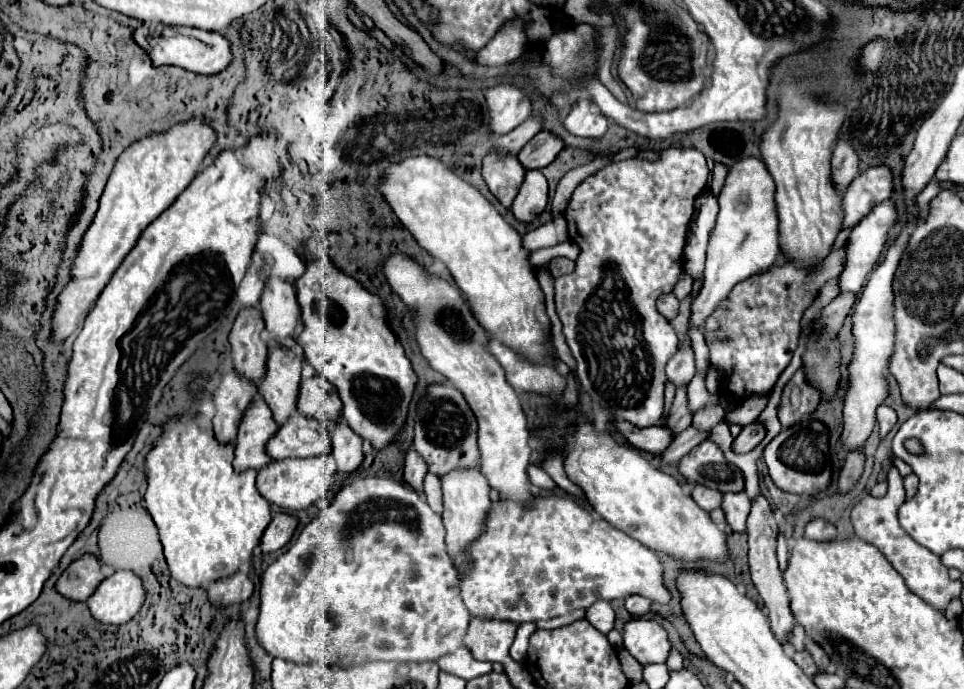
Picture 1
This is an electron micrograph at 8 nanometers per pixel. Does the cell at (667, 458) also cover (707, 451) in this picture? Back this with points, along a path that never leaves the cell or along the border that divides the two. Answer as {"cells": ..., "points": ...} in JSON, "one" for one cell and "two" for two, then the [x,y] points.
{"cells":"two","points":[[678,465],[678,462],[691,449],[694,449],[699,443],[710,438]]}

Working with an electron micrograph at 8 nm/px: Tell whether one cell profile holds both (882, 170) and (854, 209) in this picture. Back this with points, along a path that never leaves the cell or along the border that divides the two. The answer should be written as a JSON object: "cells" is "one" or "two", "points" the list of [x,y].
{"cells":"one","points":[[857,193]]}

